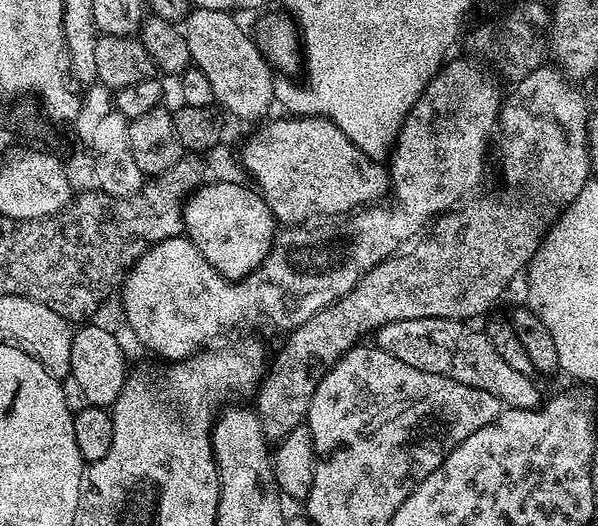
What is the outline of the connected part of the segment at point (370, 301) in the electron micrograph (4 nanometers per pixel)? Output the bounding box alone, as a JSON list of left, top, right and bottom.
[256,201,560,439]

